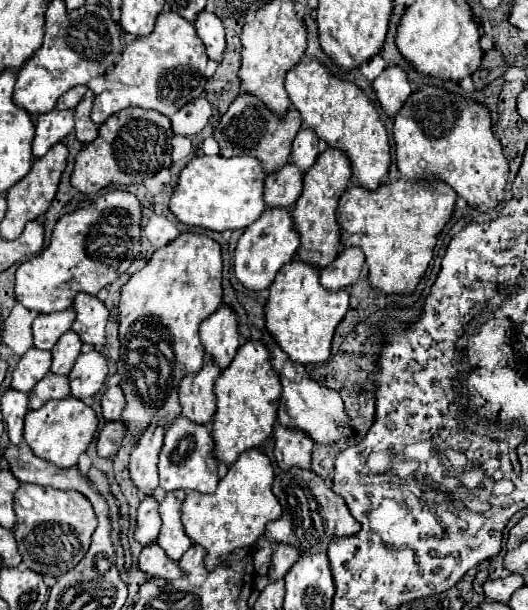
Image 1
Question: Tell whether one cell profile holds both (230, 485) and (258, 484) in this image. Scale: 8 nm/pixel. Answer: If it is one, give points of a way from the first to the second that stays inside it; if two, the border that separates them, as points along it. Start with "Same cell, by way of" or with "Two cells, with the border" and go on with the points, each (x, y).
Same cell, by way of (245, 483)

